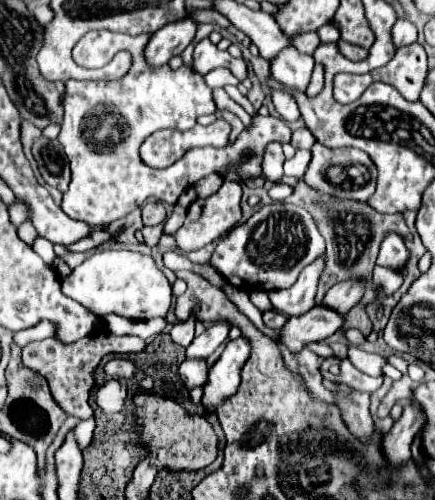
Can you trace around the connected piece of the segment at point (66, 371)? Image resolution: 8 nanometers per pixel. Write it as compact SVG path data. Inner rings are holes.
M108 332L102 334L94 334L90 338L72 342L72 344L64 344L58 342L58 338L46 338L40 342L30 342L28 346L22 348L22 362L30 368L34 368L36 372L40 372L52 390L54 400L70 414L76 418L92 418L94 410L88 404L90 398L90 390L94 388L94 370L100 364L100 360L110 354L110 352L118 352L118 354L132 354L132 352L140 352L146 346L144 340L134 338L134 336L112 336Z

